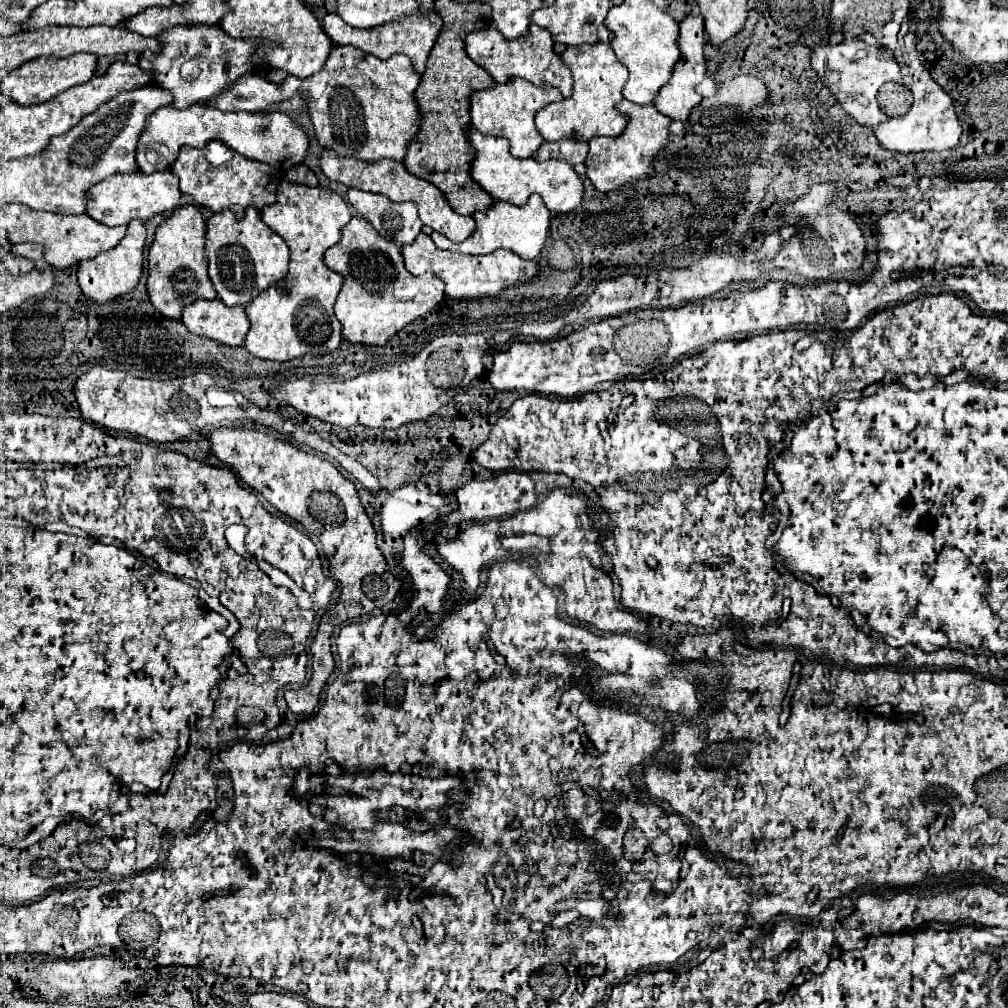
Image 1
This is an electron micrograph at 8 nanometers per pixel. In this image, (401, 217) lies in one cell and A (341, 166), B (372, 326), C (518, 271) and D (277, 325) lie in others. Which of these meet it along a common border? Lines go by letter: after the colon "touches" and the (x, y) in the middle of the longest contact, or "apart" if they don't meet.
A: touches (390, 199)
B: touches (377, 230)
C: touches (412, 241)
D: touches (350, 206)

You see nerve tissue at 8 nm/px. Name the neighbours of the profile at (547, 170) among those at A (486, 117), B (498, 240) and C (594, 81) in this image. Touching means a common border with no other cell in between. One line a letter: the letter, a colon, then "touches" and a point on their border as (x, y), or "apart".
A: touches (501, 137)
B: touches (526, 201)
C: apart

